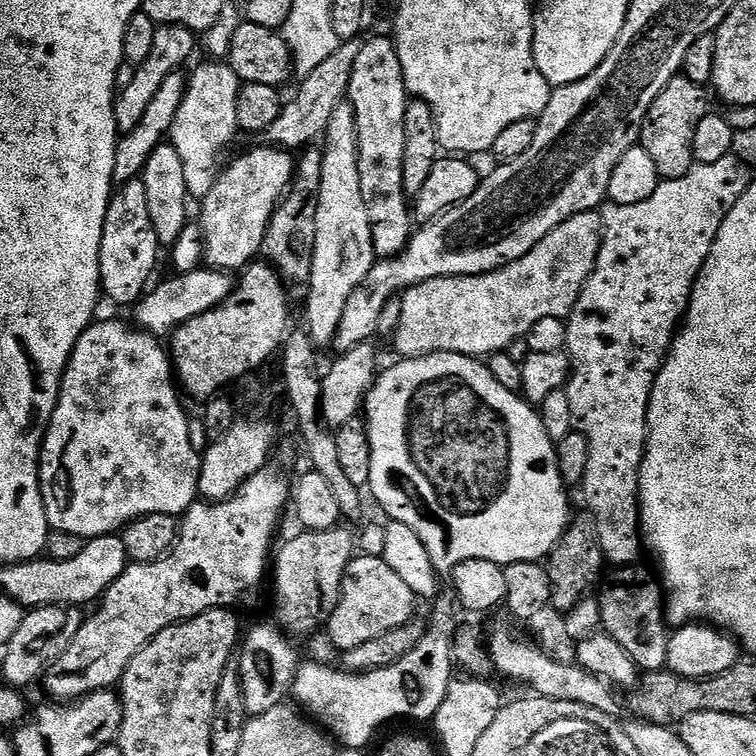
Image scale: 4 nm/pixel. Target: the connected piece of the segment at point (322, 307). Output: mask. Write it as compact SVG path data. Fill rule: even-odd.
M348 102L338 106L330 118L322 137L322 186L318 206L318 230L312 251L312 273L308 283L308 325L306 331L317 349L331 345L336 339L338 322L346 300L370 274L378 257L371 238L371 226L366 205L362 200L359 182L359 140L355 111Z

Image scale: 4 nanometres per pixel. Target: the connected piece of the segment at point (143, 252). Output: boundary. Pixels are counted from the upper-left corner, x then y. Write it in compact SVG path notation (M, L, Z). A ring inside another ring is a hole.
M143 179L119 185L113 191L112 201L106 210L106 226L102 230L100 287L103 295L107 299L109 296L116 304L135 305L153 283L152 271L156 268L160 252L162 246L154 234L154 222L150 222L150 206L146 206Z

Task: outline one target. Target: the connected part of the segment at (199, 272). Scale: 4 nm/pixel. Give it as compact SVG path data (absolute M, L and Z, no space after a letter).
M201 266L192 272L172 274L169 280L158 284L135 305L135 323L145 332L164 338L175 332L179 324L190 322L190 318L198 318L198 314L206 314L206 310L221 304L232 292L234 280L229 273L222 272L219 268Z

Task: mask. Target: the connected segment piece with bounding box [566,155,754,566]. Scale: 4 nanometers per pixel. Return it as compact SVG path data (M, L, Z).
M730 155L718 162L709 164L696 164L682 178L673 180L661 180L658 190L646 198L646 202L638 202L634 206L622 206L611 202L605 203L599 209L600 217L604 223L604 237L600 243L600 254L596 259L594 270L578 298L572 313L566 318L568 326L568 347L566 349L572 361L572 375L568 378L566 391L570 398L570 414L574 414L576 428L584 433L586 442L590 442L590 462L586 462L586 474L582 491L584 500L588 503L587 515L598 526L598 542L602 546L602 554L605 561L612 566L627 566L641 563L640 555L646 552L646 540L640 531L640 463L644 461L644 448L648 444L648 407L650 406L650 394L660 373L661 366L668 358L668 349L672 347L672 337L678 331L678 325L683 321L684 314L688 310L688 303L694 290L694 282L714 246L714 238L718 238L718 230L722 230L722 222L726 222L726 214L734 210L734 202L746 194L746 190L754 182L753 169L743 164L737 156Z

